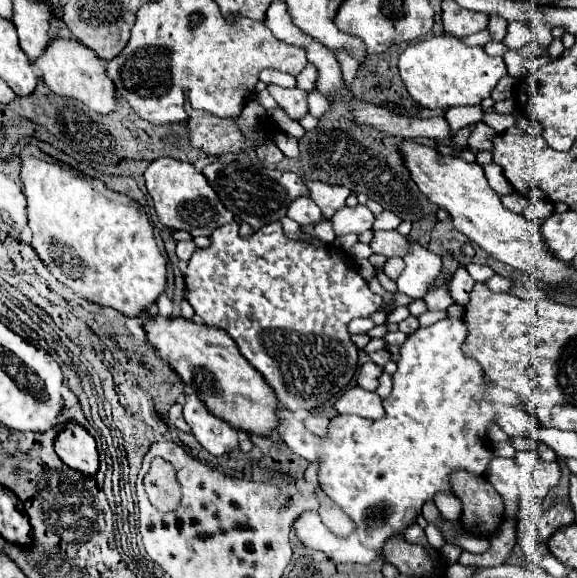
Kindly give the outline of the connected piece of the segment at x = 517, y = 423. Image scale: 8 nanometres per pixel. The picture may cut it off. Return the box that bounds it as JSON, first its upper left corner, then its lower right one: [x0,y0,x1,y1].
[495,405,539,437]

